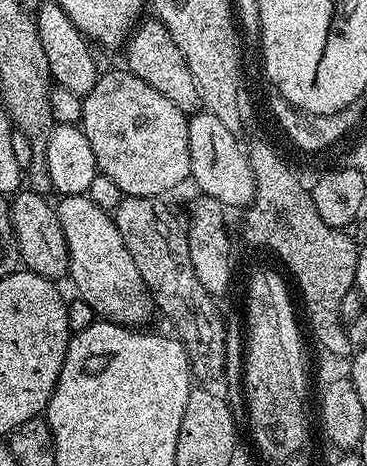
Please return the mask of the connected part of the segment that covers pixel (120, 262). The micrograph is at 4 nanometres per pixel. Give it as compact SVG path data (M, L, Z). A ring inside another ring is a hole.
M86 195L78 197L60 196L57 201L61 227L65 231L67 259L69 262L69 281L75 284L78 300L93 307L96 318L112 321L114 325L143 327L153 314L153 302L121 239L121 231L115 225L115 218L110 212Z

